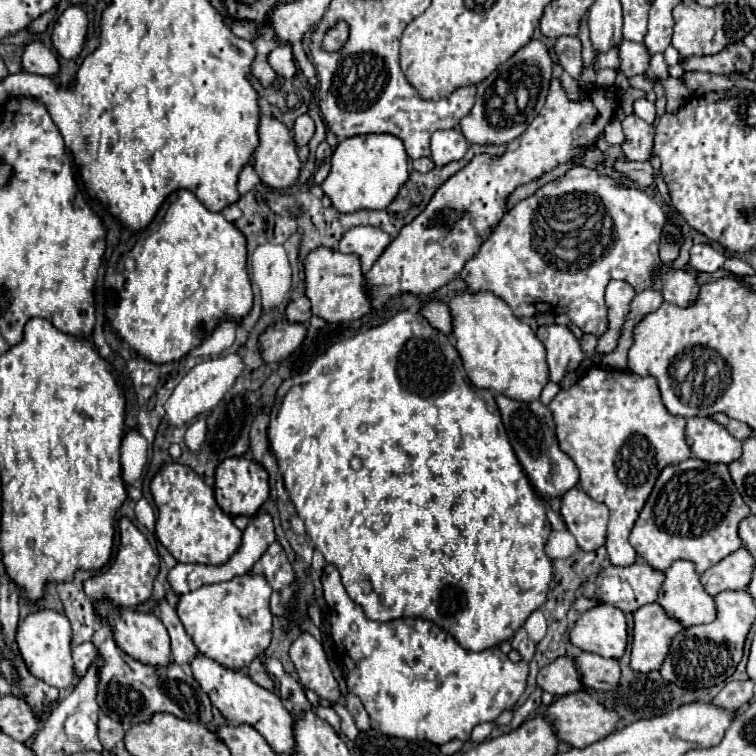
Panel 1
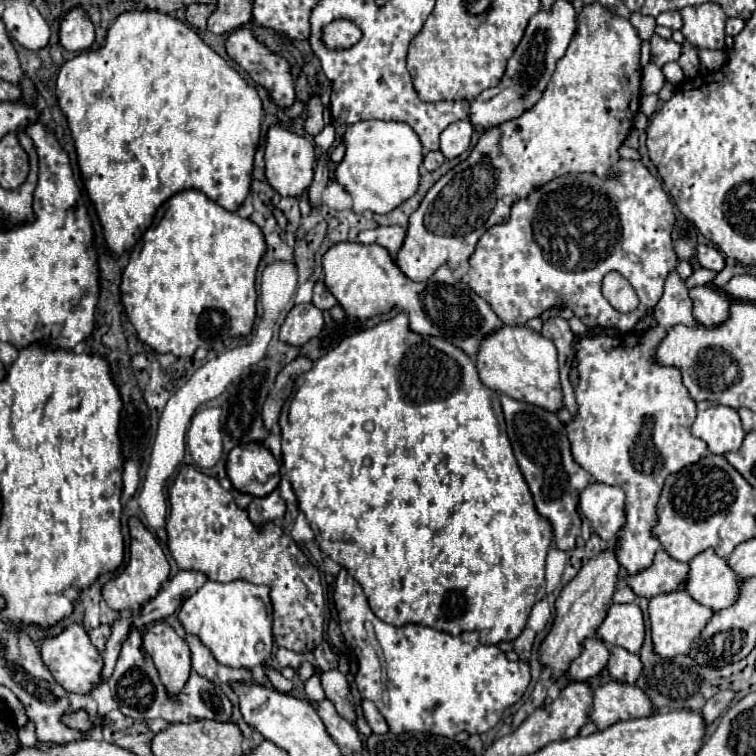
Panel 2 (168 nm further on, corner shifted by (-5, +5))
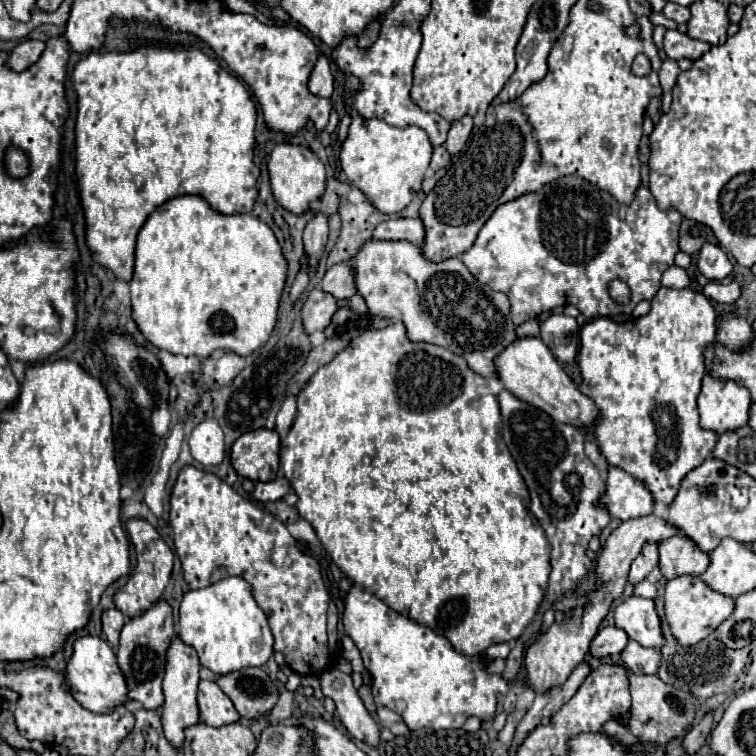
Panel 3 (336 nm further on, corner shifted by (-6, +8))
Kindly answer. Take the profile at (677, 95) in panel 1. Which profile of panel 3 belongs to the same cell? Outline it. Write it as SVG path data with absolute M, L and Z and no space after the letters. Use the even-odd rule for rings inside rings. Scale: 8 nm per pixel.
M667 30L663 48L671 60L681 60L681 58L695 60L697 54L701 56L705 52L705 46L699 44L699 50L697 50L695 42L701 42L701 40L691 40L687 34L681 34L679 30Z

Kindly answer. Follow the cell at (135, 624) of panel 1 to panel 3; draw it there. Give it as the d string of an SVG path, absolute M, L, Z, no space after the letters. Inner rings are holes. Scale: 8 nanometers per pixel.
M179 638L173 640L167 652L167 668L163 678L163 692L165 702L161 706L161 722L163 722L163 734L171 742L175 750L179 750L185 742L185 728L197 724L199 718L199 706L197 706L197 684L199 684L199 656L197 652L183 644Z

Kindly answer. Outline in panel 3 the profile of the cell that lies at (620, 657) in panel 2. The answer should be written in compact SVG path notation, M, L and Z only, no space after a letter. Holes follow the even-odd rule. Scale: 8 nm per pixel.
M629 640L623 650L623 664L633 674L655 674L659 670L659 648L643 648L639 642Z

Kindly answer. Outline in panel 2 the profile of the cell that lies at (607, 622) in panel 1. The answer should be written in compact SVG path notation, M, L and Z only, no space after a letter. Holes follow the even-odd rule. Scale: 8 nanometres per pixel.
M612 603L606 611L602 627L596 631L596 637L610 647L618 645L630 653L638 653L644 641L644 619L640 607L636 603Z

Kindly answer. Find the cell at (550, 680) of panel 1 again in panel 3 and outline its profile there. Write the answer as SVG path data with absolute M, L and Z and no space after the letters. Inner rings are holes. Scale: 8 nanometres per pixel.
M605 626L597 632L597 636L591 642L591 654L597 658L609 656L609 654L619 654L627 646L629 636L621 628L615 626Z

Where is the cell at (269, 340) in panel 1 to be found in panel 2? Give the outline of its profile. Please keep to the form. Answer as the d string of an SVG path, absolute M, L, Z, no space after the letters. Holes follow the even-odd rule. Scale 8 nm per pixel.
M312 303L294 305L280 327L280 339L286 345L300 347L308 343L312 337L316 337L322 331L322 325L324 317L318 307L314 307Z

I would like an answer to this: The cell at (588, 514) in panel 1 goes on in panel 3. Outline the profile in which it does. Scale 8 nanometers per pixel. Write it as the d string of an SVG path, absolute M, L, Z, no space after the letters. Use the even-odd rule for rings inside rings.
M611 466L607 476L607 492L603 496L603 504L611 516L619 518L621 522L651 514L655 506L649 488L635 476L615 466Z

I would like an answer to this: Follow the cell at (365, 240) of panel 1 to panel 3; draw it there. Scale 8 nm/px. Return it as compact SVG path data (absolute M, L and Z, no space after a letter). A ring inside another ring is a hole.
M393 218L381 222L373 232L375 240L409 240L417 246L423 244L423 236L423 222L419 218Z

